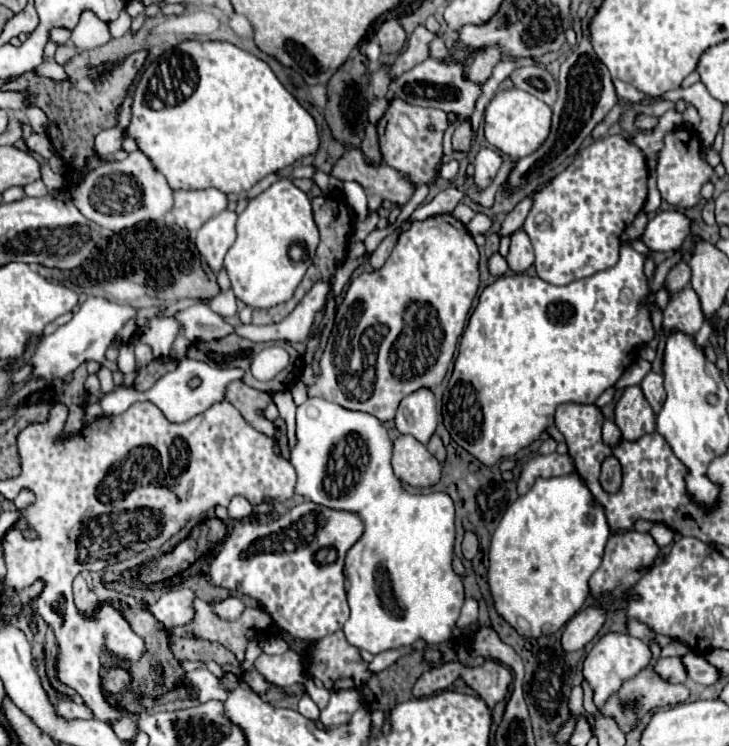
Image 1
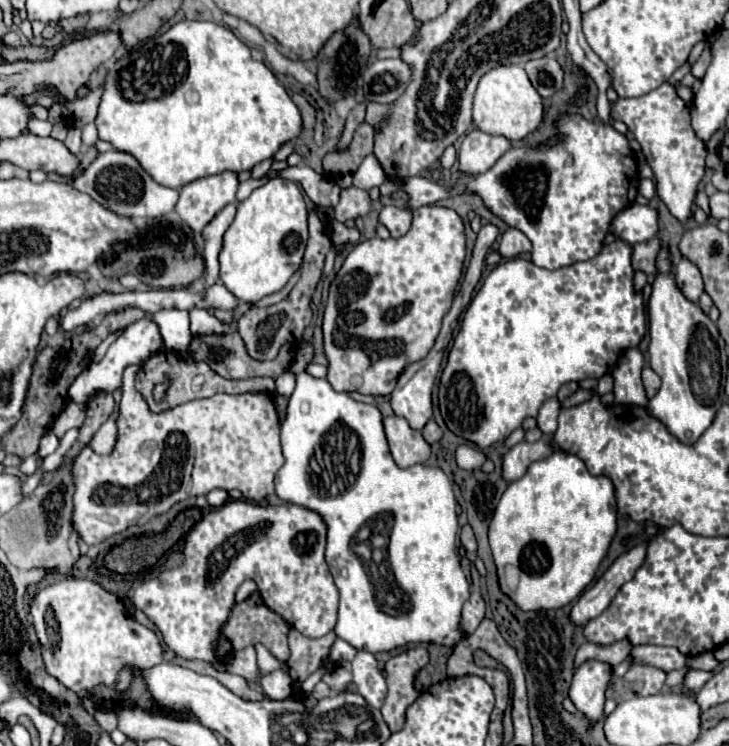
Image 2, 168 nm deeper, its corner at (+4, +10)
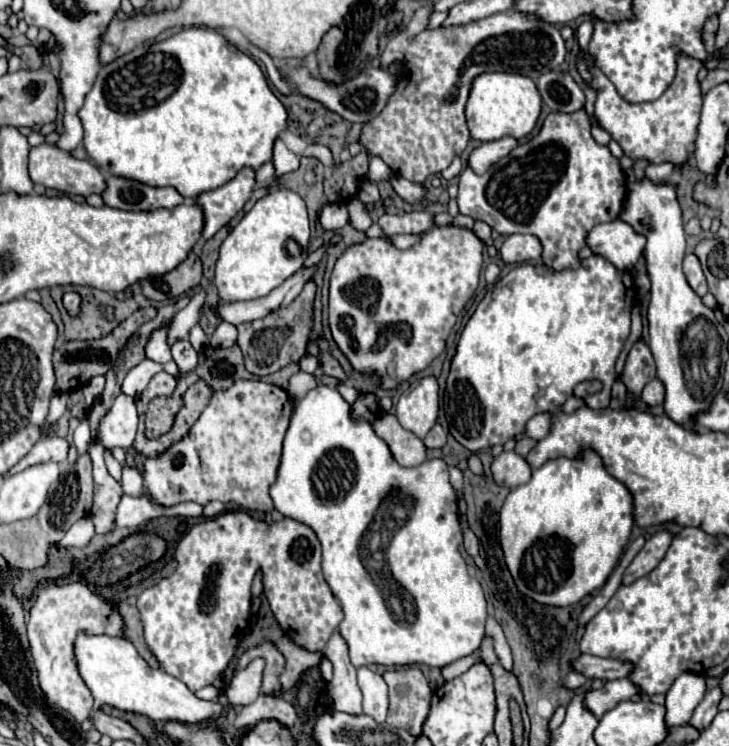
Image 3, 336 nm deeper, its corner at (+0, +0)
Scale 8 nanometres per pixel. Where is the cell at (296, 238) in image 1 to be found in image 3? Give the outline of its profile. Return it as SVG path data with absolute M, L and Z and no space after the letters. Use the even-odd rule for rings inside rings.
M287 188L271 190L255 202L255 206L241 218L241 222L227 234L221 244L215 266L215 286L223 302L255 300L293 276L307 258L309 218L303 198Z

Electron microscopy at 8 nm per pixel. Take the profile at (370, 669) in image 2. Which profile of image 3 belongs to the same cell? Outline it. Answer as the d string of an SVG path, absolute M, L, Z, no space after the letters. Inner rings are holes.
M361 666L357 670L357 684L363 692L363 714L371 716L375 722L385 722L389 704L385 680L367 666Z

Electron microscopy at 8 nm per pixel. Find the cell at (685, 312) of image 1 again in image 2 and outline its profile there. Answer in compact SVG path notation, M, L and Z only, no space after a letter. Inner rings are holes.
M685 258L675 268L675 284L683 292L683 296L693 304L699 300L703 292L703 280L701 280L699 268Z

